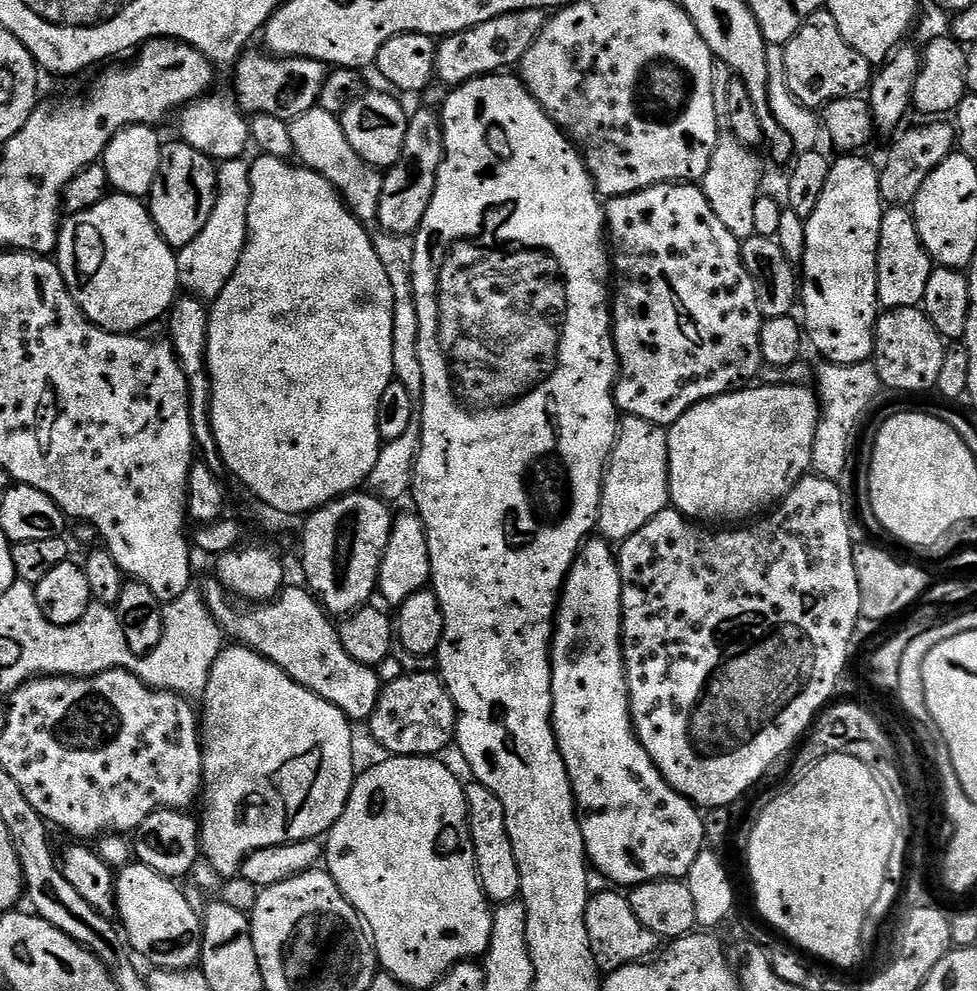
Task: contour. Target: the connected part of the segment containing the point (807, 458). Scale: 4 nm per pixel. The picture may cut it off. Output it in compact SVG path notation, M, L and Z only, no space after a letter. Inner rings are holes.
M800 384L752 387L756 386L744 386L716 396L713 400L695 404L667 429L670 504L693 522L736 526L751 521L757 514L767 513L779 504L786 494L790 494L790 490L796 488L796 483L803 476L809 475L814 434L820 421L820 401L815 391L811 387L803 388Z

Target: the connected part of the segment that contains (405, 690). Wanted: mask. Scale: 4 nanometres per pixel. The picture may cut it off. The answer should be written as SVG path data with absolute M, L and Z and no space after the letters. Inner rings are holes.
M435 671L405 674L398 682L390 682L380 689L378 706L366 728L385 748L385 753L394 756L441 755L447 744L453 743L456 734L458 713L448 693L448 687Z

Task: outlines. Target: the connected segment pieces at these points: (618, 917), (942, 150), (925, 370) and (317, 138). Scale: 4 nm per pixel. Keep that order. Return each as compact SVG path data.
M616 892L589 895L584 917L586 934L590 934L590 950L601 973L607 974L622 966L641 963L657 951L658 937L646 930L646 926L638 922L638 918L634 918L634 910L630 910L627 895L619 896Z
M924 122L921 128L912 128L909 132L901 131L895 137L897 140L893 142L892 149L889 150L888 157L884 160L884 168L882 164L882 167L879 169L880 198L884 201L885 205L911 205L918 194L918 190L922 190L922 182L926 182L926 178L930 178L930 174L934 174L934 170L938 170L938 166L942 166L942 162L946 162L946 158L952 155L958 144L956 129L951 123L944 123L948 122Z
M889 308L883 313L876 321L876 341L872 347L872 354L870 357L871 363L876 366L876 373L880 379L881 385L885 389L893 388L896 392L924 392L920 394L928 394L935 389L936 383L938 382L938 374L942 371L942 362L944 361L944 354L946 351L946 341L935 326L930 322L930 318L920 308Z
M317 106L291 121L289 128L295 157L305 167L322 173L323 177L335 186L349 211L360 224L367 228L375 227L379 223L378 208L381 206L385 177L379 169L370 167L347 141L339 117Z

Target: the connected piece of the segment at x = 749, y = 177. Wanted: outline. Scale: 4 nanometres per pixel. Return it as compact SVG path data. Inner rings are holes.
M724 142L717 147L710 158L702 187L714 214L738 238L747 238L754 233L754 206L761 195L760 160L744 145L735 142Z

